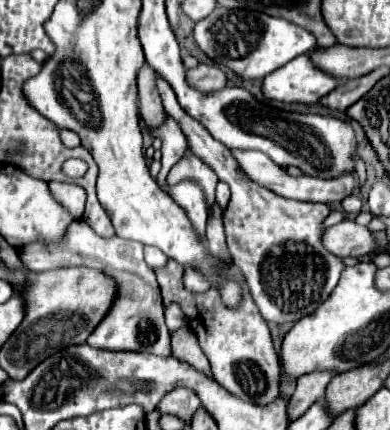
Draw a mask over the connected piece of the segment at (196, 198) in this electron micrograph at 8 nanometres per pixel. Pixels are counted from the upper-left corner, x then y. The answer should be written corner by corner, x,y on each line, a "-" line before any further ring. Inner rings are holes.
181,180
175,186
169,186
167,194
181,206
187,210
189,220
193,222
195,230
199,234
205,232
205,222
207,222
207,200
205,200
205,192
203,188
199,188
197,182
193,180

